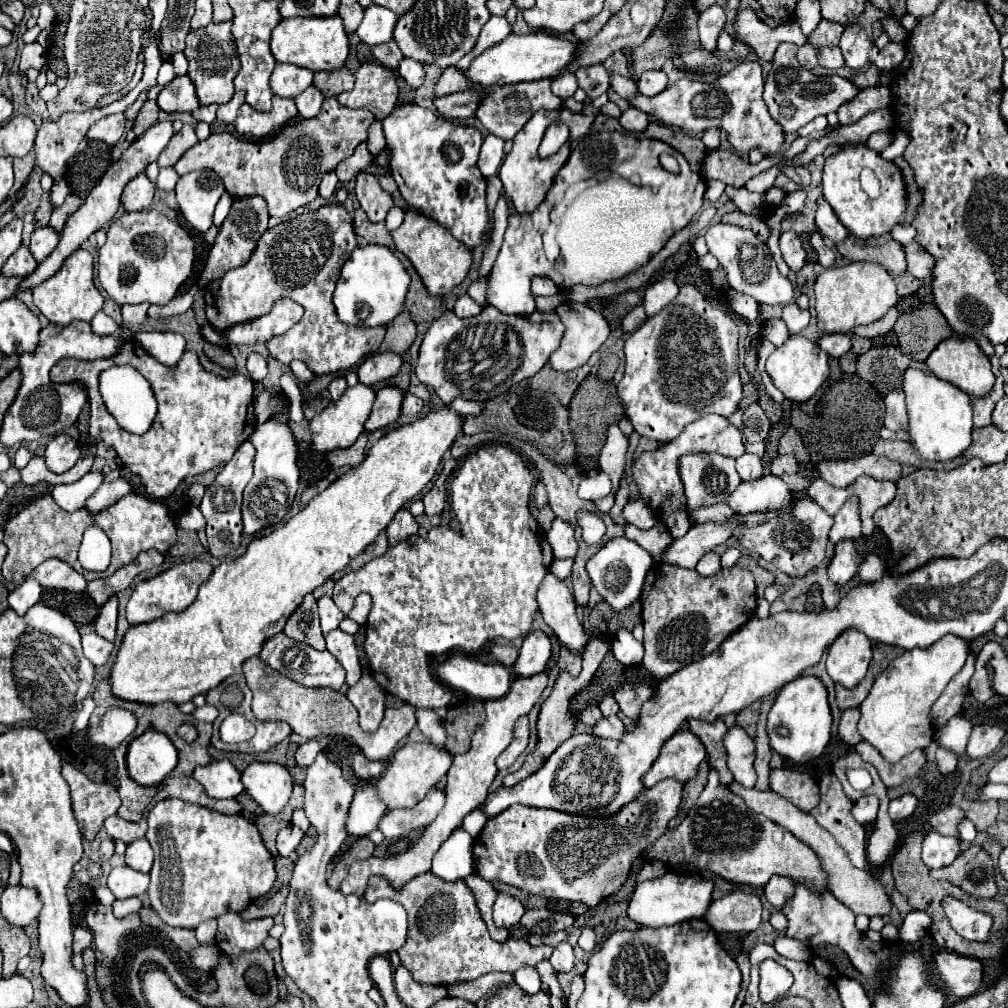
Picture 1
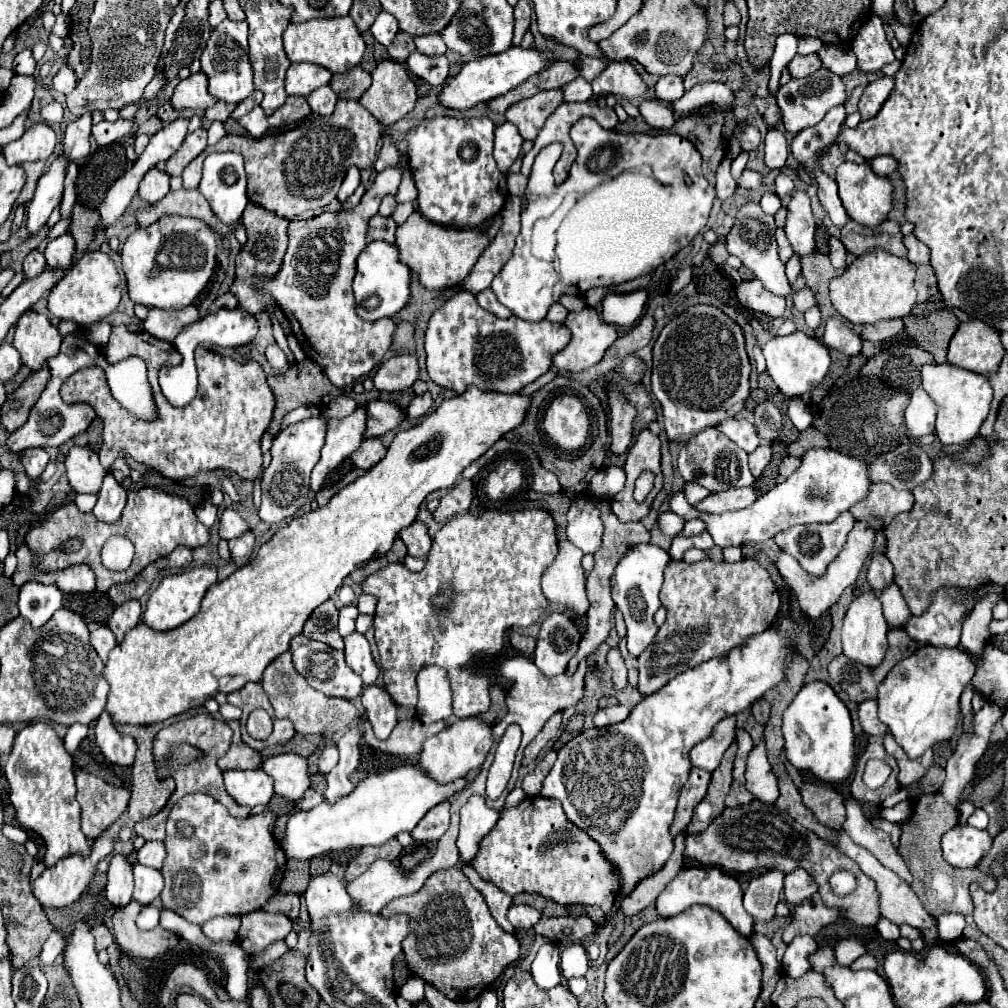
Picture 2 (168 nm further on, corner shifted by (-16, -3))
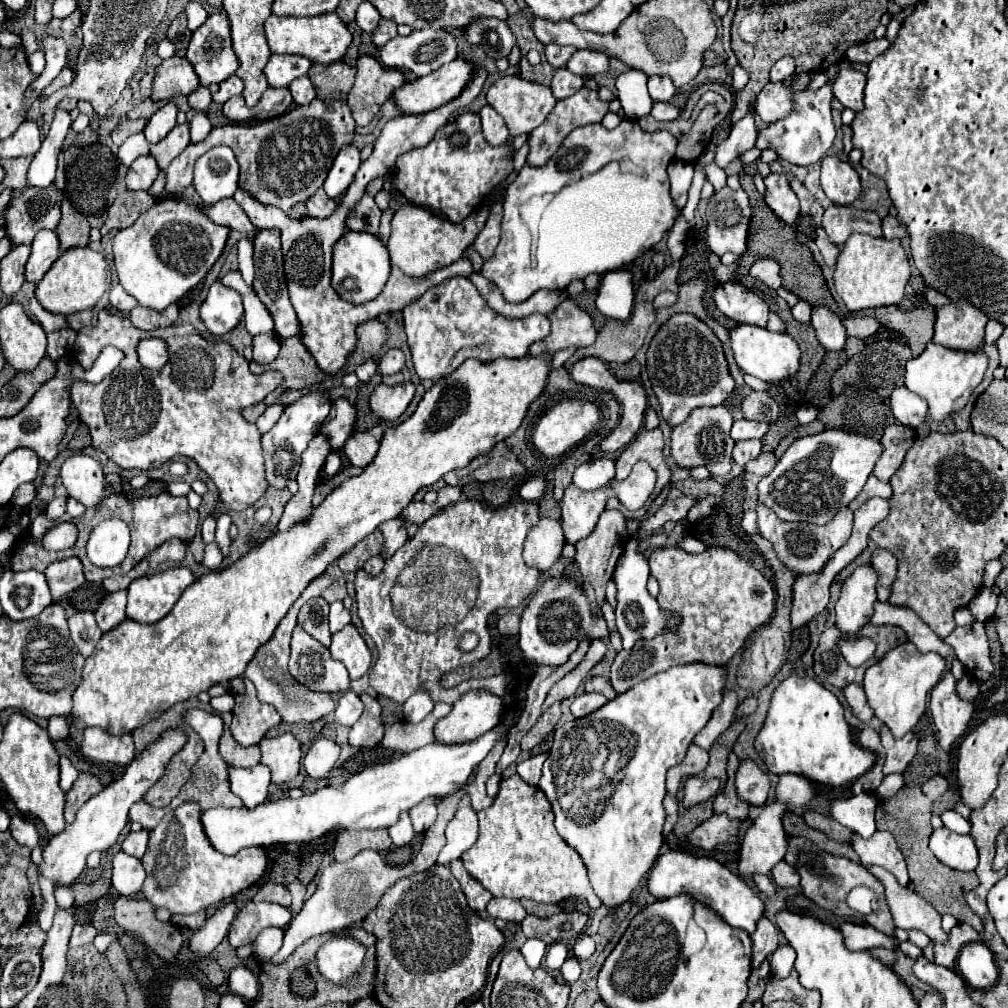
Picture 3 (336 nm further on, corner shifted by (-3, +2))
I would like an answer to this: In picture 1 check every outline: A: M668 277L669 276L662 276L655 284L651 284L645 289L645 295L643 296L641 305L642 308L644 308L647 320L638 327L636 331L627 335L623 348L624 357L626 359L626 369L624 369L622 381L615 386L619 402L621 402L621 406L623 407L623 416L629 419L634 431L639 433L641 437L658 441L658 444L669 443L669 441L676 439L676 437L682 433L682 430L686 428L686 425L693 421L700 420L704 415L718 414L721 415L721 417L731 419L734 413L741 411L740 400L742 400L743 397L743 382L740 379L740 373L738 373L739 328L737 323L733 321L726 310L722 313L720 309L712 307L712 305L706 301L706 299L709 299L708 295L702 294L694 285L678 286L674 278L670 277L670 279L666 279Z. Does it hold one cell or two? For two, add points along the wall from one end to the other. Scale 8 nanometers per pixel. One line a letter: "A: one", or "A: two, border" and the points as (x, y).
A: two, border (679, 286), (675, 297), (656, 314), (647, 318)

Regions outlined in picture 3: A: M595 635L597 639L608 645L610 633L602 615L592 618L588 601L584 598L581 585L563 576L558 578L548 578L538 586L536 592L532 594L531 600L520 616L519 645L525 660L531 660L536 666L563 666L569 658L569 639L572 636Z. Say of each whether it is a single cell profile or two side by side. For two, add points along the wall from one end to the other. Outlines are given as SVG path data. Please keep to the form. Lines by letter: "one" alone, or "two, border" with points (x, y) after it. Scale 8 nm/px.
A: one

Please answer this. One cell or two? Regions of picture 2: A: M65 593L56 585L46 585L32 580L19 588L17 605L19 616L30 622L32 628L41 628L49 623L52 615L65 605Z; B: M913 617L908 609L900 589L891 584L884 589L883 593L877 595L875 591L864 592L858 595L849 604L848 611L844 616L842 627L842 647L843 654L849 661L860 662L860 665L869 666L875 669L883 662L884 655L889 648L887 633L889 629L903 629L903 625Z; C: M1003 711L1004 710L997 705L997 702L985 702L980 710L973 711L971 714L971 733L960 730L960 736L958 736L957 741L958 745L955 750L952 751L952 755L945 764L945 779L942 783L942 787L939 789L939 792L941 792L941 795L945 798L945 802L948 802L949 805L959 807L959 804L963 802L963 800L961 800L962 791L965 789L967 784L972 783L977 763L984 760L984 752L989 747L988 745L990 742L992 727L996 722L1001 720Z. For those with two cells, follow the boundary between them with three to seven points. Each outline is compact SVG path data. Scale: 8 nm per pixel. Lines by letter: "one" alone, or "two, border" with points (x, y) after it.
A: one
B: two, border (879, 595), (878, 599), (882, 606), (882, 615), (889, 628)
C: one

